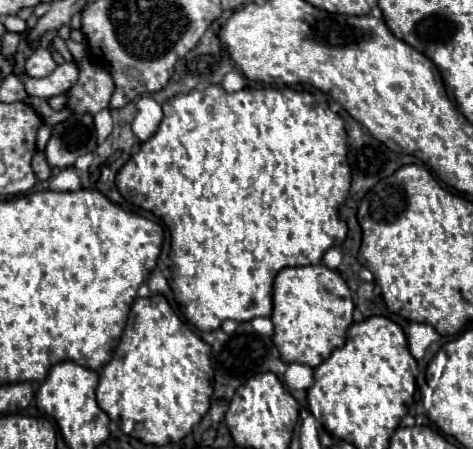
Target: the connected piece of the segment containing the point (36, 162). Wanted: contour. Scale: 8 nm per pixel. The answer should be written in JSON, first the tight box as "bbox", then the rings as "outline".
{"bbox":[32,152,50,180],"outline":[[[36,152],[32,158],[32,170],[38,180],[48,180],[50,178],[50,164],[46,162],[44,152]]]}

